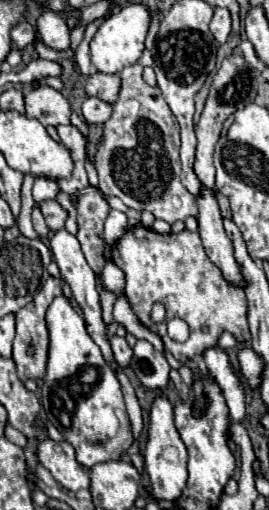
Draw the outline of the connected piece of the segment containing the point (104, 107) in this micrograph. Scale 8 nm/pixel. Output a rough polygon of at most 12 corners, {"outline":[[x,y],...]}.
{"outline":[[90,96],[82,114],[90,124],[104,124],[112,104]]}

